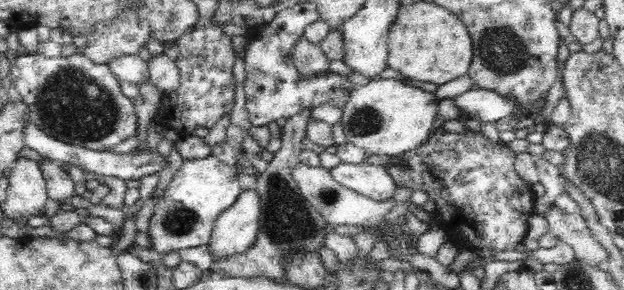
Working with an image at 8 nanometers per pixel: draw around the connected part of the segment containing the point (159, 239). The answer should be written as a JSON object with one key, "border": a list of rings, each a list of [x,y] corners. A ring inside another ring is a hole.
{"border":[[[215,158],[184,160],[155,205],[147,232],[151,241],[150,249],[163,257],[171,252],[205,246],[215,219],[229,210],[243,191],[235,169],[221,161]]]}

